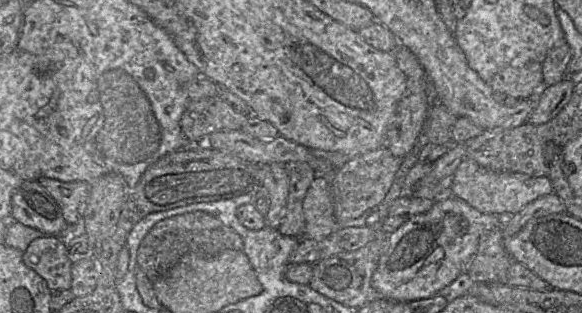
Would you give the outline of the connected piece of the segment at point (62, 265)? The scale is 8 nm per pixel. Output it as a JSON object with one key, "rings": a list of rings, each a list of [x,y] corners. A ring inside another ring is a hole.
{"rings":[[[59,237],[34,239],[23,252],[22,260],[46,282],[50,291],[70,289],[72,263]]]}

